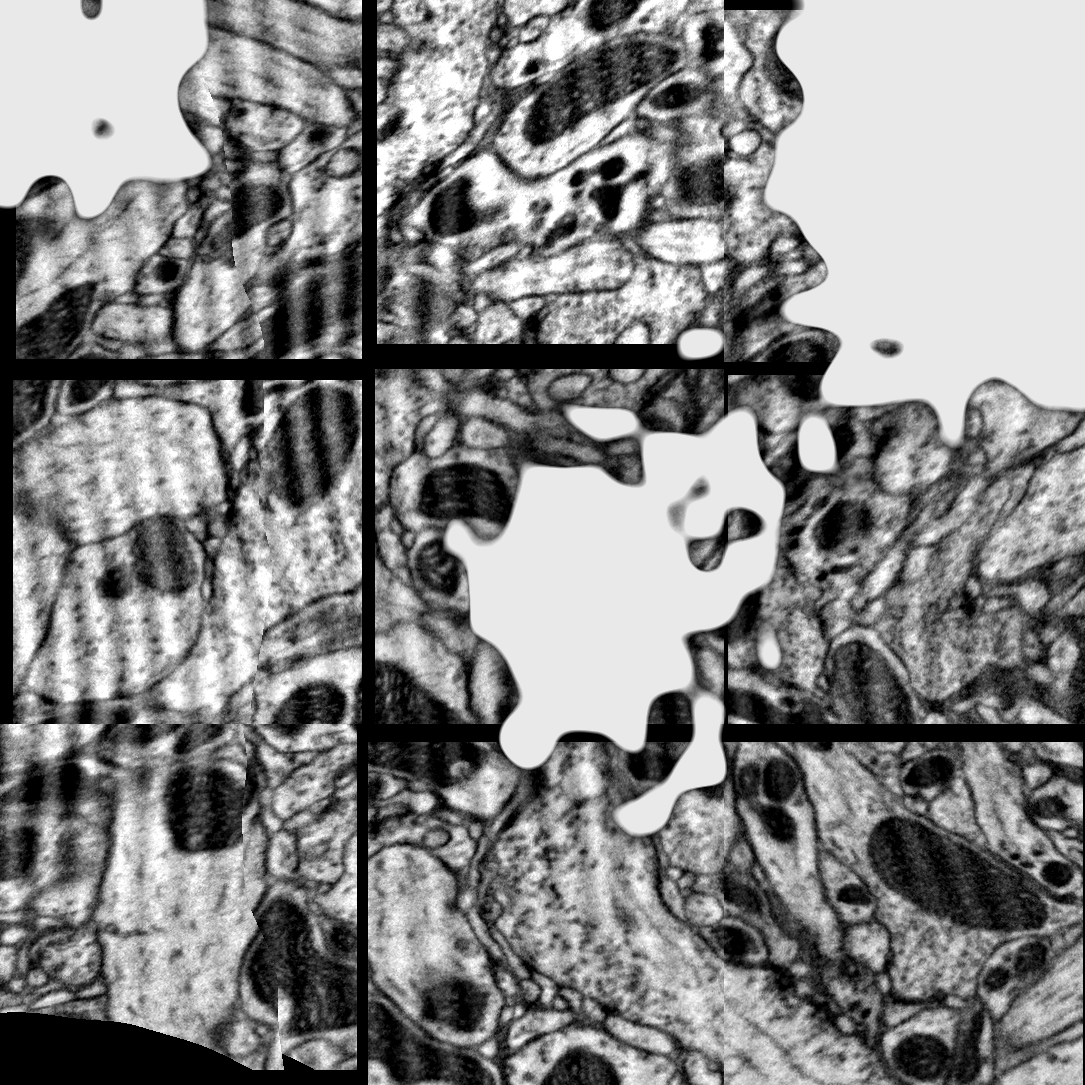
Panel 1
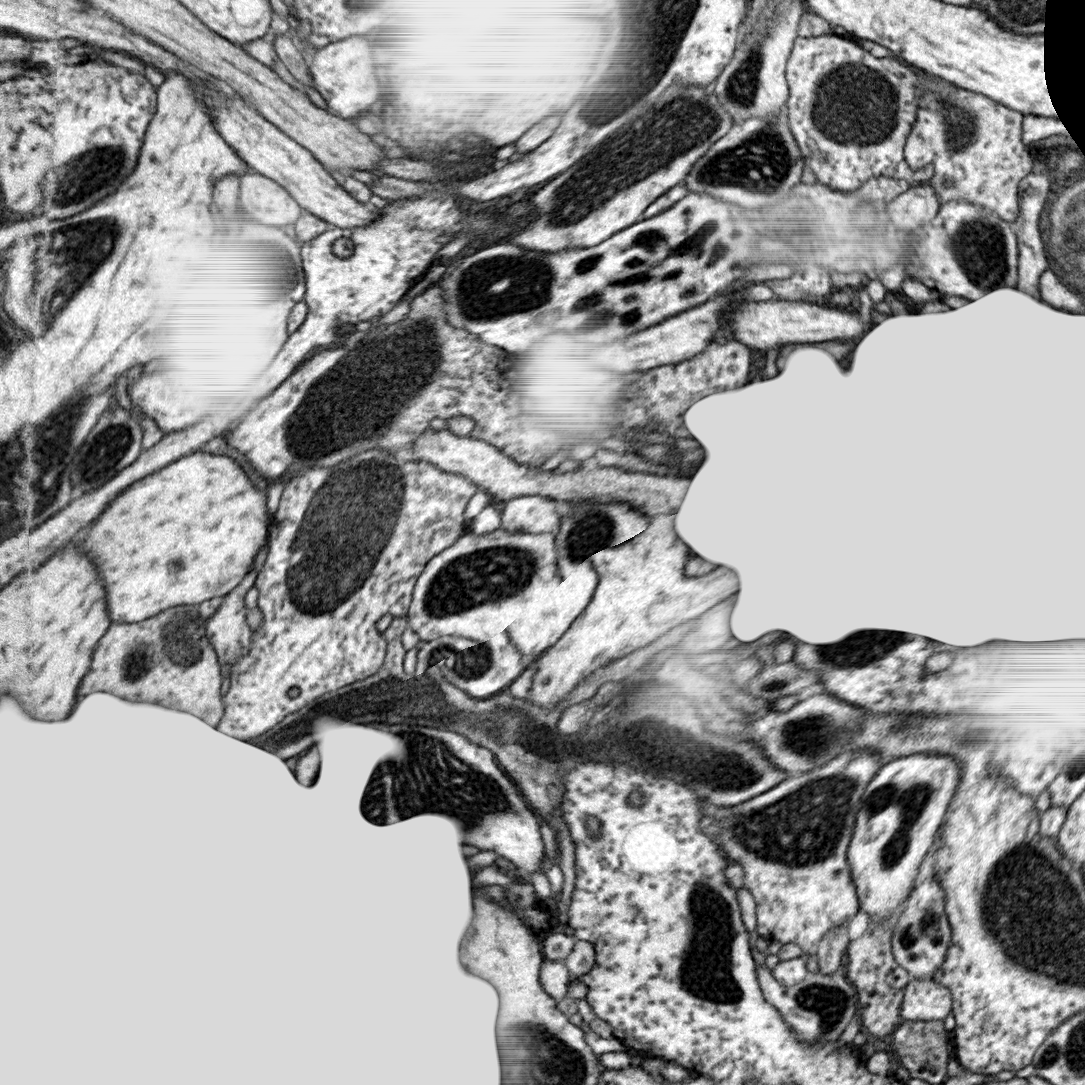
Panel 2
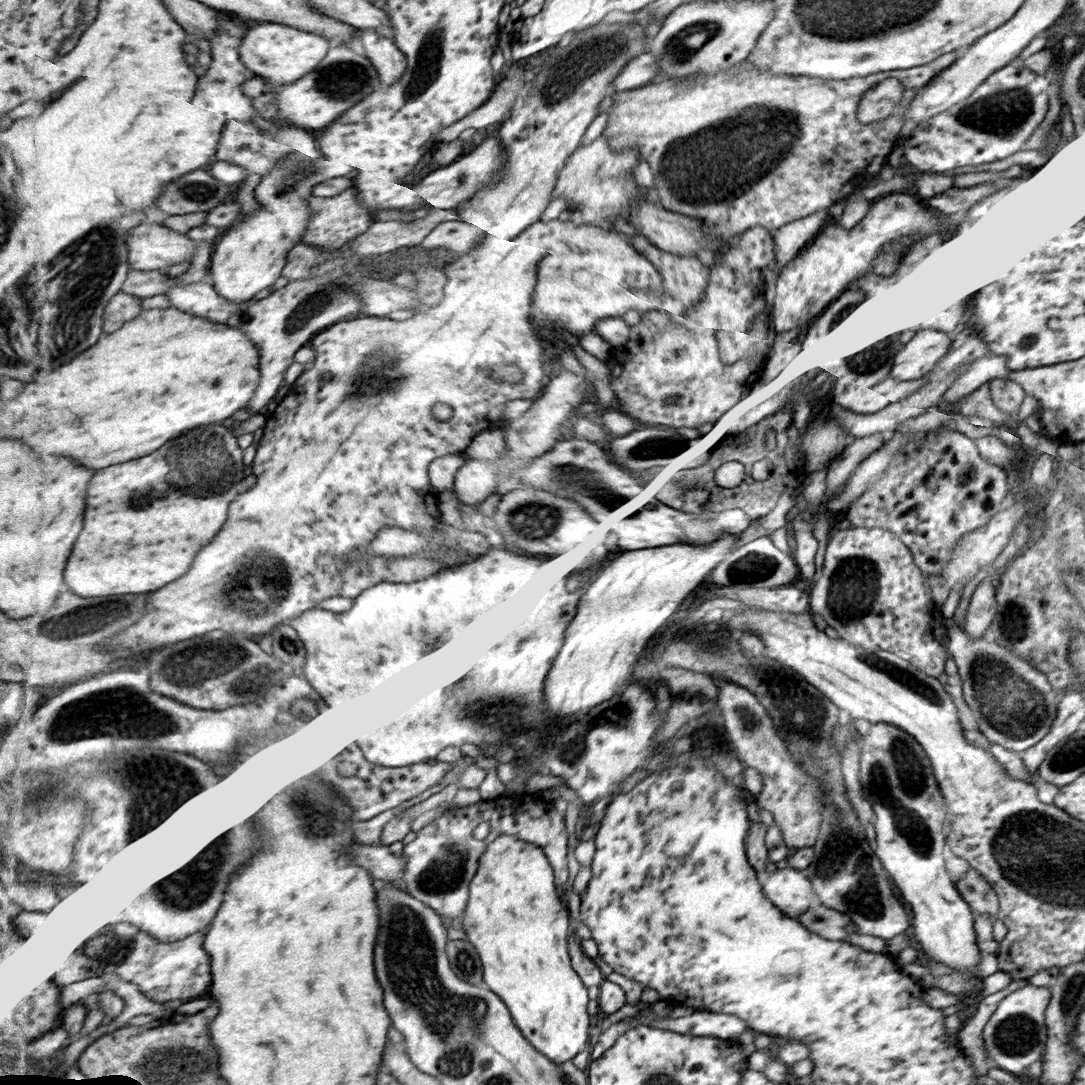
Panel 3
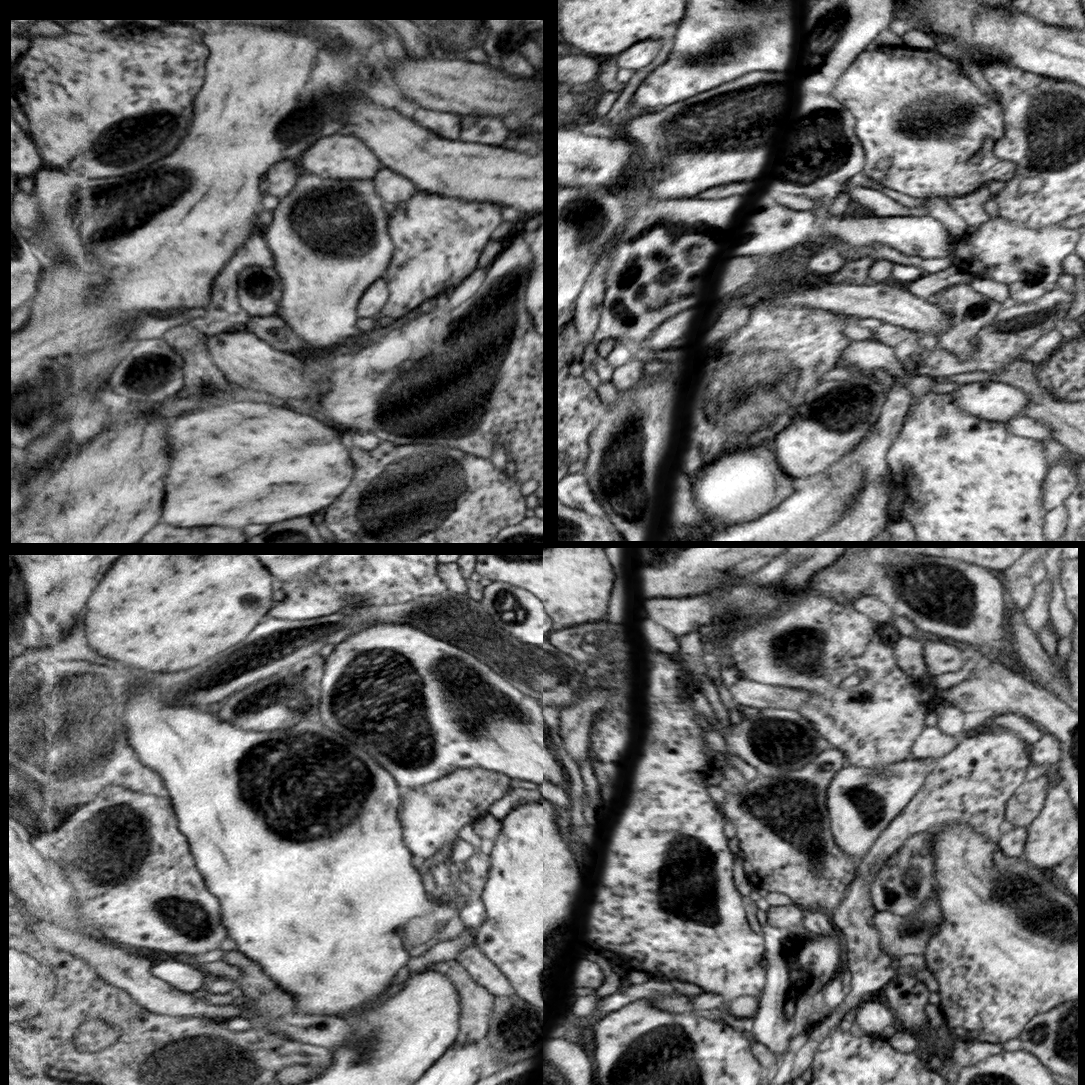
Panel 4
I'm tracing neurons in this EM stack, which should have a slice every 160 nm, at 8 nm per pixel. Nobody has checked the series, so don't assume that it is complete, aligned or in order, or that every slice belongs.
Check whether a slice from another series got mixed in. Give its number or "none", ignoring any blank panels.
none

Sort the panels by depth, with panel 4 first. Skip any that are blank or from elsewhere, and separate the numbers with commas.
4, 2, 1, 3

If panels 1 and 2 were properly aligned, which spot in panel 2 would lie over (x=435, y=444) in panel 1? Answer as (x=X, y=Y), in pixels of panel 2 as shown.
(x=478, y=527)

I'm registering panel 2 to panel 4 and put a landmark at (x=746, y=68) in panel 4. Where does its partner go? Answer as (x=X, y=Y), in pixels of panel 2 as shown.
(x=653, y=82)

